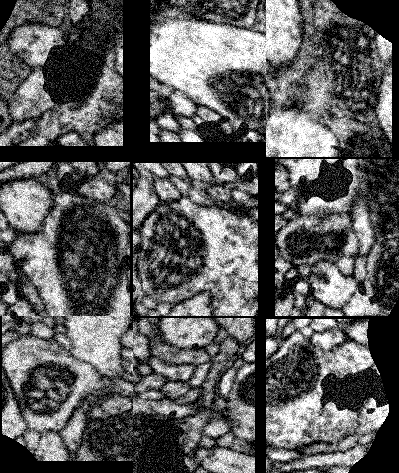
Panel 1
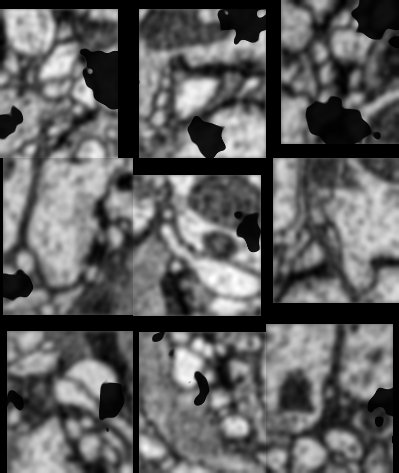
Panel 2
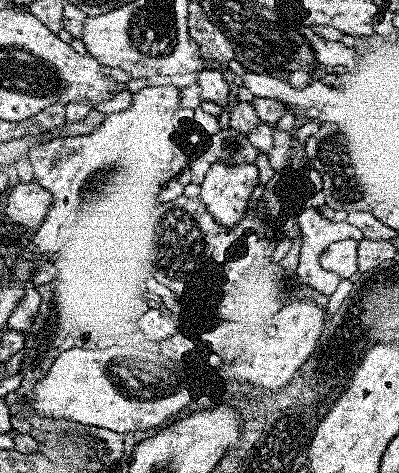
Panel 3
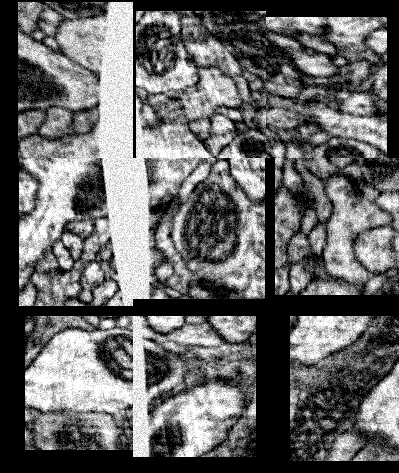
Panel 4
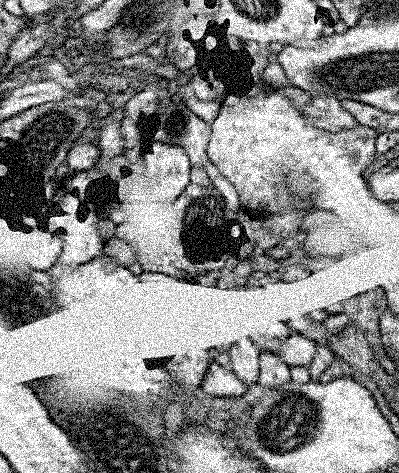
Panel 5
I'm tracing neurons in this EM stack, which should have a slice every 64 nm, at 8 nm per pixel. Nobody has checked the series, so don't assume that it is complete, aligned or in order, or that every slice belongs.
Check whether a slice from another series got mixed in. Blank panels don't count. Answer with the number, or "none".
2

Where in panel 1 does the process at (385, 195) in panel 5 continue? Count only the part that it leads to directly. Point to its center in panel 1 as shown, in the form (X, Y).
(23, 204)

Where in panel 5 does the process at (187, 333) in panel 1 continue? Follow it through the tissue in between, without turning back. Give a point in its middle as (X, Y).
(168, 171)

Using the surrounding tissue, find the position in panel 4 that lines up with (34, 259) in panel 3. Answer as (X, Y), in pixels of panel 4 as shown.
(31, 242)

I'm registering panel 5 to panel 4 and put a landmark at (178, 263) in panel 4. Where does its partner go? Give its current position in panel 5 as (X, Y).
(229, 264)

